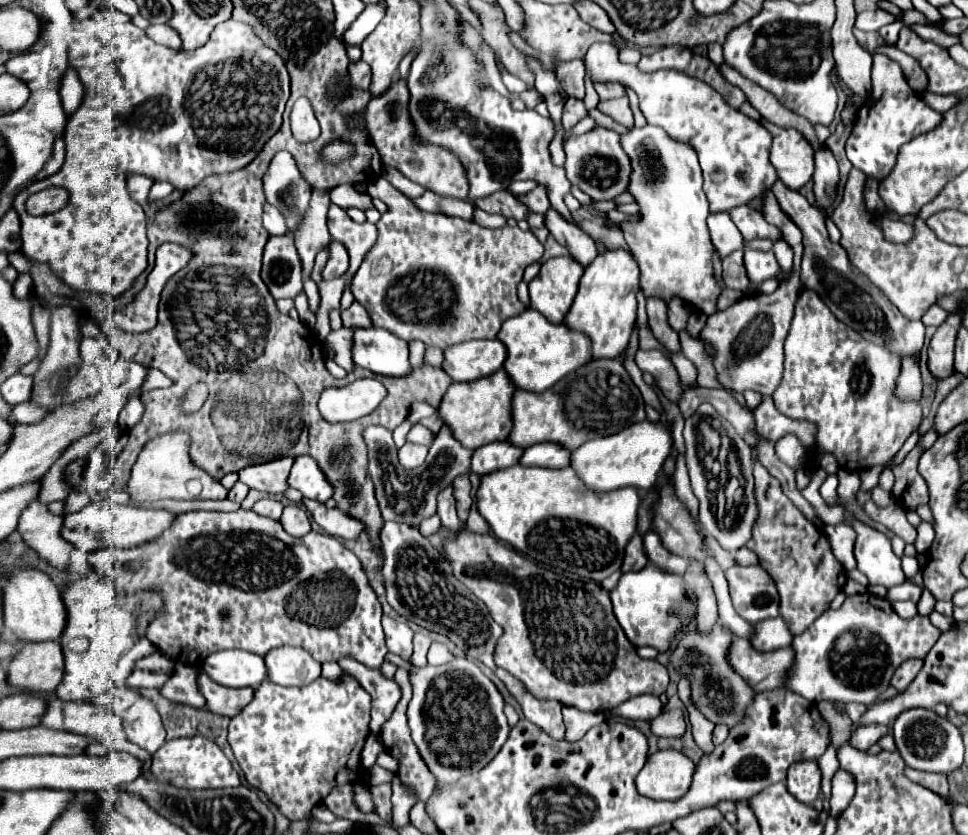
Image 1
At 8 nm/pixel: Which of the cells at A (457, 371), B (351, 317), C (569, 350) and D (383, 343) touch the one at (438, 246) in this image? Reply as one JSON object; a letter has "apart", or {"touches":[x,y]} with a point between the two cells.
{"A":{"touches":[470,339]},"B":{"touches":[365,311]},"C":{"touches":[507,320]},"D":{"touches":[392,333]}}

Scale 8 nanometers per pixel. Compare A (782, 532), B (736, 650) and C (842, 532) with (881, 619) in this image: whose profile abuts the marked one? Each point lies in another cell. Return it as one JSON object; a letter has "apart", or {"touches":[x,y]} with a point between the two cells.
{"A":{"touches":[812,622]},"B":{"touches":[790,666]},"C":"apart"}

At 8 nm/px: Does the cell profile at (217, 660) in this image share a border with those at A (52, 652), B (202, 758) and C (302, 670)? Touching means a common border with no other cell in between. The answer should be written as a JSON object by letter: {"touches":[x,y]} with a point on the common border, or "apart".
{"A":"apart","B":"apart","C":{"touches":[266,667]}}

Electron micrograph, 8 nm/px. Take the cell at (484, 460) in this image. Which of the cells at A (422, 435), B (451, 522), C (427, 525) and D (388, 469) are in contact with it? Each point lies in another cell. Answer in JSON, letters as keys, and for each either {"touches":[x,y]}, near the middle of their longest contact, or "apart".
{"A":"apart","B":"apart","C":"apart","D":{"touches":[471,461]}}

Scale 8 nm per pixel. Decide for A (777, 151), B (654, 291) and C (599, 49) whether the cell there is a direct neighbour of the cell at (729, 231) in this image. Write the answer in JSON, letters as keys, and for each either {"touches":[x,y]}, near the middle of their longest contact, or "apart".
{"A":"apart","B":{"touches":[709,233]},"C":{"touches":[719,211]}}

